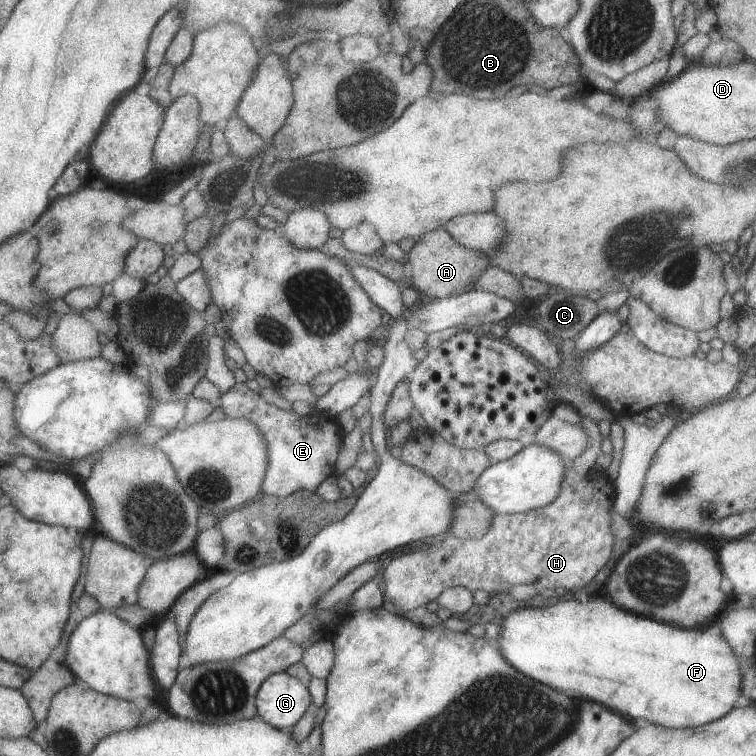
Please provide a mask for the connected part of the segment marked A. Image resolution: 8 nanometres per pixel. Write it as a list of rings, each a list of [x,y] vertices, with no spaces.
[[[443,228],[430,231],[426,238],[408,253],[409,278],[408,282],[416,288],[424,300],[445,299],[472,291],[480,275],[490,266],[489,256],[482,251],[470,250],[459,245],[454,237]]]

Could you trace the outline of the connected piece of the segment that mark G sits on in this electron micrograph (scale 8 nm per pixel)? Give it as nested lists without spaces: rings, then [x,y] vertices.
[[[288,672],[276,673],[262,685],[259,714],[277,729],[292,730],[312,708],[314,695],[300,678]]]

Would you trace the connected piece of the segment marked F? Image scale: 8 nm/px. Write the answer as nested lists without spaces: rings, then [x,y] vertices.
[[[575,598],[569,601],[560,600],[557,604],[550,607],[518,607],[510,611],[503,618],[500,626],[502,631],[492,644],[495,644],[497,649],[501,651],[502,656],[516,670],[536,680],[536,682],[548,684],[548,686],[552,686],[556,690],[562,690],[563,693],[576,692],[580,698],[584,698],[586,701],[596,701],[606,705],[607,708],[619,712],[629,720],[643,718],[649,723],[668,727],[669,729],[696,728],[697,726],[718,720],[725,714],[728,714],[734,708],[736,700],[742,695],[741,684],[743,674],[740,670],[739,658],[734,654],[731,646],[722,636],[721,626],[718,620],[705,627],[685,629],[662,621],[654,622],[654,620],[648,620],[648,618],[638,616],[638,614],[630,614],[626,610],[620,610],[620,607],[617,607],[614,602],[606,602],[604,598],[590,598],[586,603],[581,603]]]

